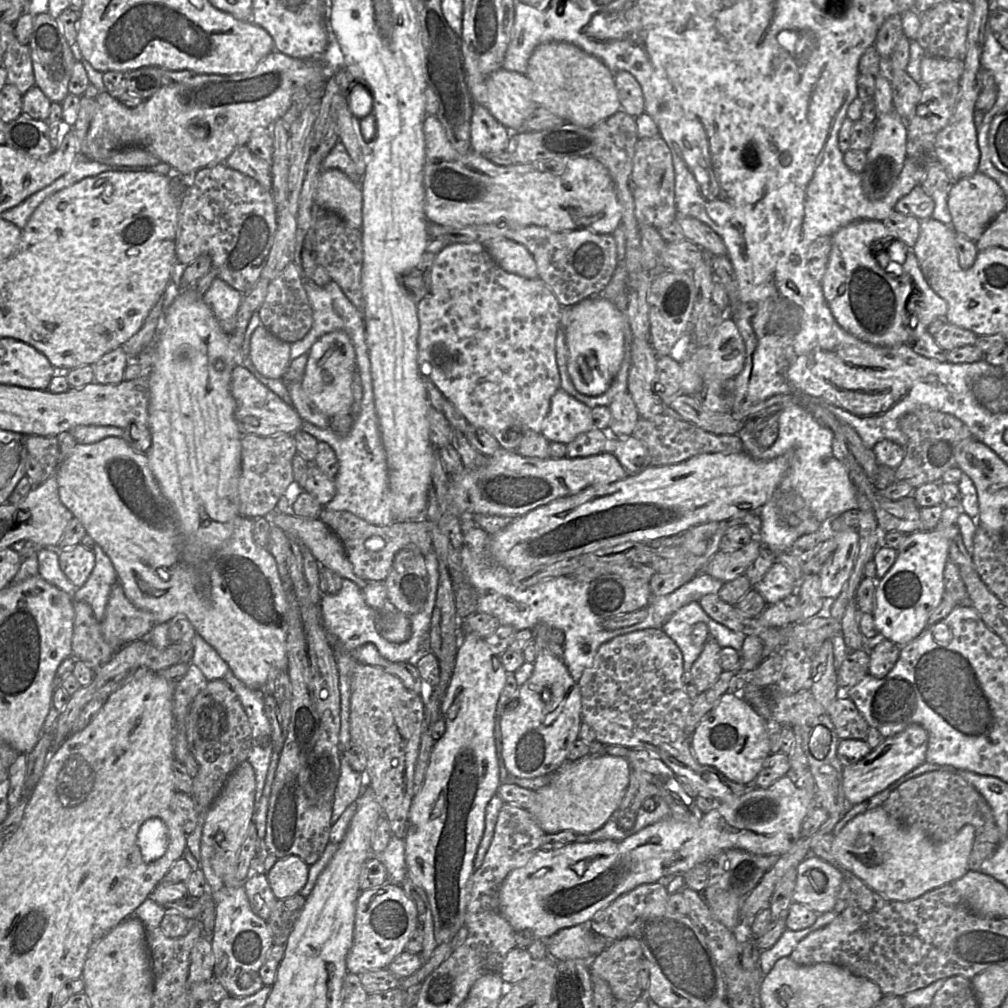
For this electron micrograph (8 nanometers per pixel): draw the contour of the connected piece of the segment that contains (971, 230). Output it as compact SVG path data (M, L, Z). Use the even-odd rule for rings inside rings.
M981 172L962 178L953 184L948 194L948 208L952 217L951 227L976 242L996 216L1006 209L1007 195L992 178Z

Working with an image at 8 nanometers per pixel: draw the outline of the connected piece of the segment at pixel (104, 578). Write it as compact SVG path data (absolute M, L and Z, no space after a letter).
M97 544L92 550L95 554L95 565L83 586L74 593L74 601L87 602L96 620L104 617L111 588L119 582L117 573L110 558Z

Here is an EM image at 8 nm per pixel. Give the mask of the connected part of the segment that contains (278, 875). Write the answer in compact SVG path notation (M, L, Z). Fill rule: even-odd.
M290 855L278 859L267 872L269 885L277 899L300 893L308 879L309 865L300 857Z

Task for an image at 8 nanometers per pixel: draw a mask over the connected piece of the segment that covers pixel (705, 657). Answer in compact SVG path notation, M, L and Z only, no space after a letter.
M710 636L704 644L700 656L693 663L689 672L699 694L712 687L723 672L721 651L720 644Z

